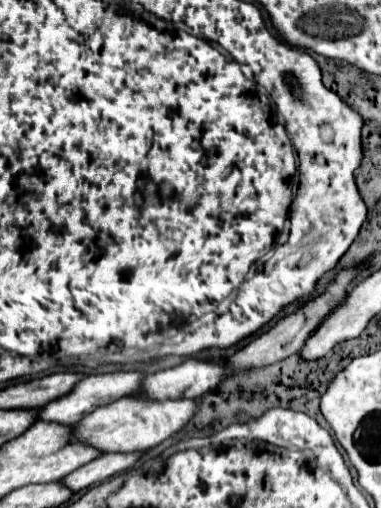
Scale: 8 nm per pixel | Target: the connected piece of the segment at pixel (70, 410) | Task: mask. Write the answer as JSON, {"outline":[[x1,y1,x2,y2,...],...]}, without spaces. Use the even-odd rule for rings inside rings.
{"outline":[[128,370,128,372,110,372,110,374,98,374,98,376,86,376,82,378,80,382,74,384,74,388,56,398,56,400,50,400,48,404,44,404,38,414,36,414,36,420,42,420,42,422,56,422,56,424,62,424,62,426,72,426,76,424,78,420,82,420,86,414,90,414,92,410,96,410,98,406,106,406,110,402,116,402,118,398,122,396,128,396,132,394,140,382,142,382,144,374,136,372,136,370]]}

